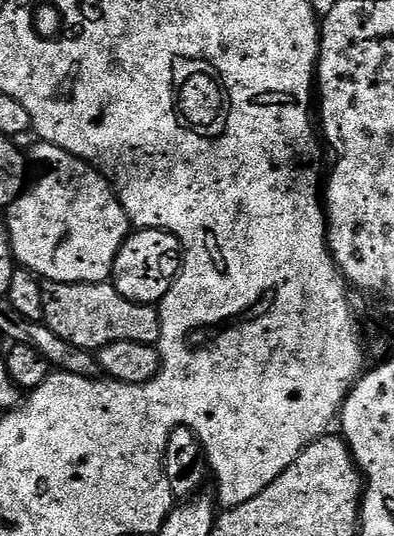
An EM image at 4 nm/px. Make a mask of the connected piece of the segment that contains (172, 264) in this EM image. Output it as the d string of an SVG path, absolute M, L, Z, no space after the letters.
M135 229L119 246L115 258L113 286L129 301L155 305L166 295L181 266L179 240L168 231Z

